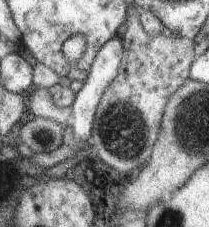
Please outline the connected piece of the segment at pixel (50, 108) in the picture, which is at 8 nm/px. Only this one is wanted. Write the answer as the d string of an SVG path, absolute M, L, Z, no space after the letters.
M34 88L28 93L29 104L27 111L34 117L43 117L47 120L53 120L67 128L72 124L73 116L70 107L58 107L55 104L54 96L48 88Z

